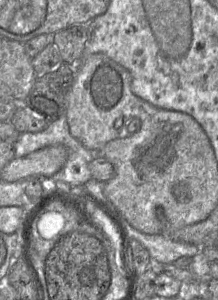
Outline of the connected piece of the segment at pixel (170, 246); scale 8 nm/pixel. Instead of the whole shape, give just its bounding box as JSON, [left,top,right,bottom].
[122,218,202,264]

